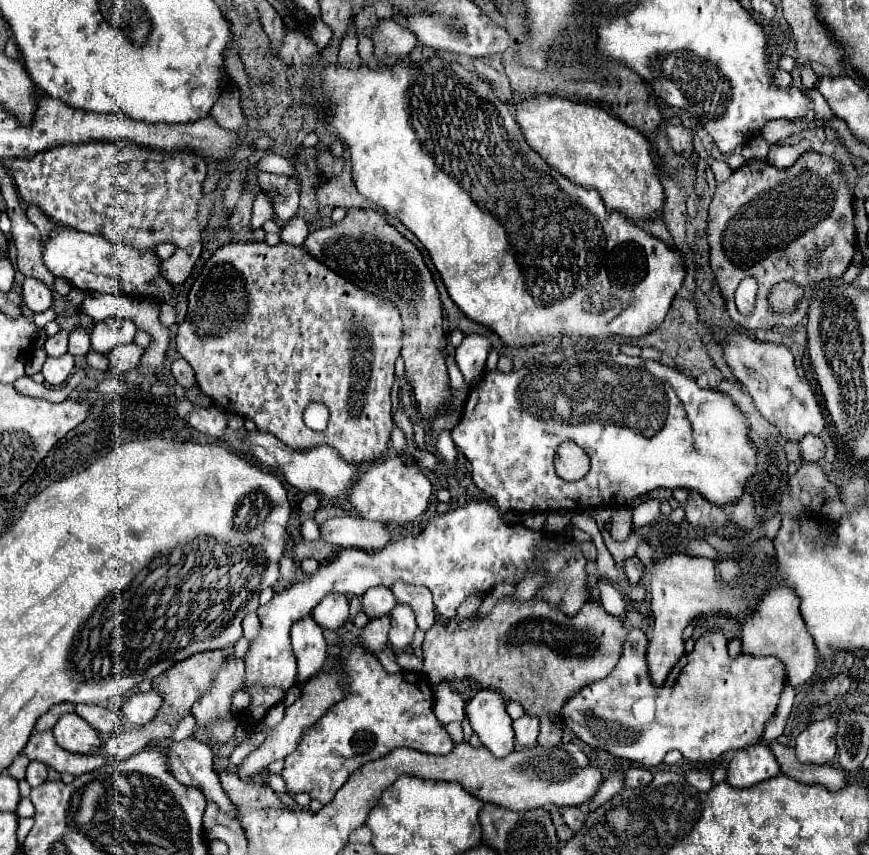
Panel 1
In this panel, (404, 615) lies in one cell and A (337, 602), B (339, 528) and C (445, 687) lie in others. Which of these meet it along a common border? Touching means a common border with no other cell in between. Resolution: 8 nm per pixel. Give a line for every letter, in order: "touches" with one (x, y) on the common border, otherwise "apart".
A: apart
B: apart
C: apart

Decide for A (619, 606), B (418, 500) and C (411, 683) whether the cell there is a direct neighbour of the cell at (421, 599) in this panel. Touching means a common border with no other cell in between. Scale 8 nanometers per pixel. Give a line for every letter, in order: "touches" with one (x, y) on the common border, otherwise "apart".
A: apart
B: apart
C: apart

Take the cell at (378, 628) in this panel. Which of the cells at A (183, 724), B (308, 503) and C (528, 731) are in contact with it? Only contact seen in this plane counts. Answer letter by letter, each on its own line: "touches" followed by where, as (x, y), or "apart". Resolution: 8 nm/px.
A: apart
B: apart
C: apart

